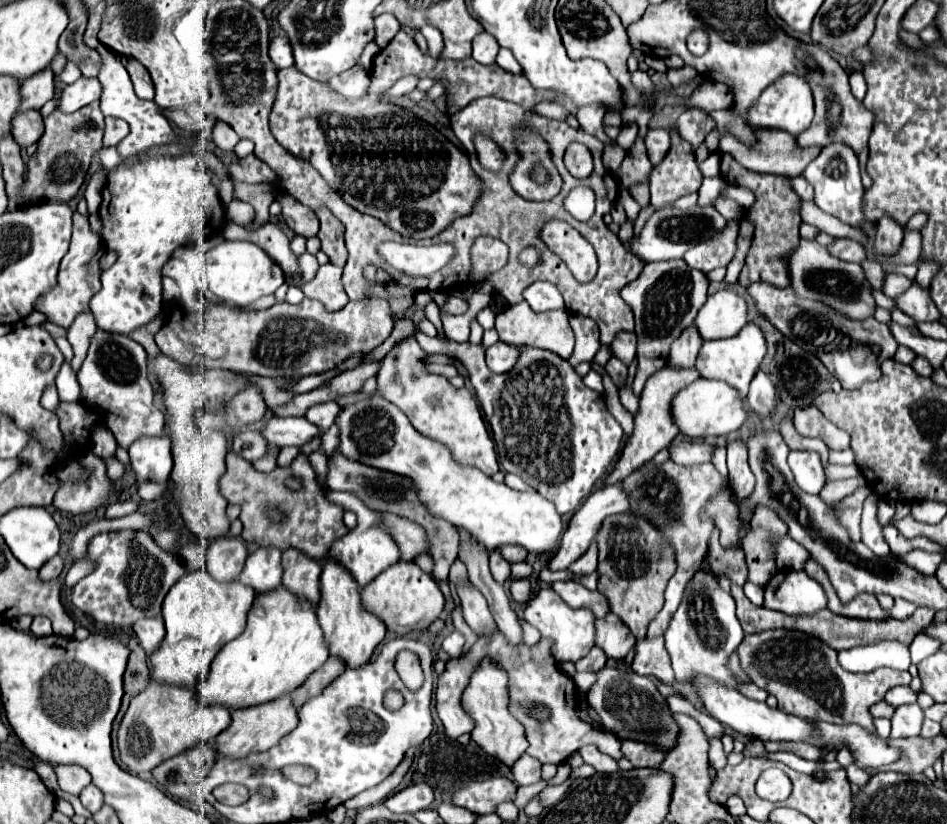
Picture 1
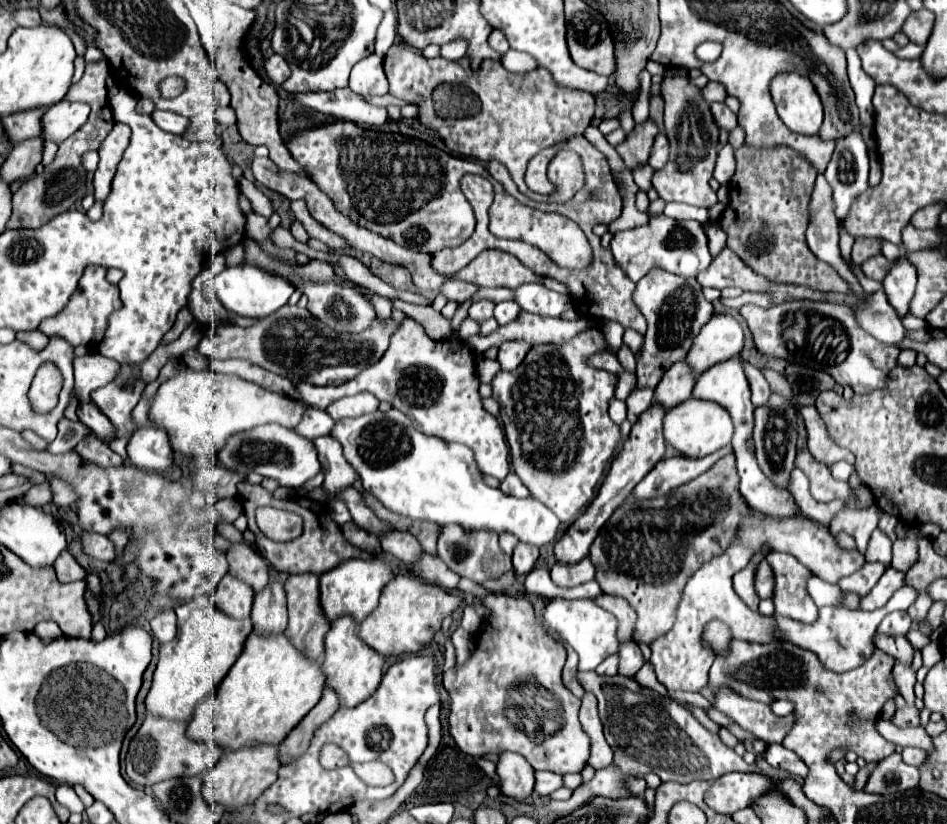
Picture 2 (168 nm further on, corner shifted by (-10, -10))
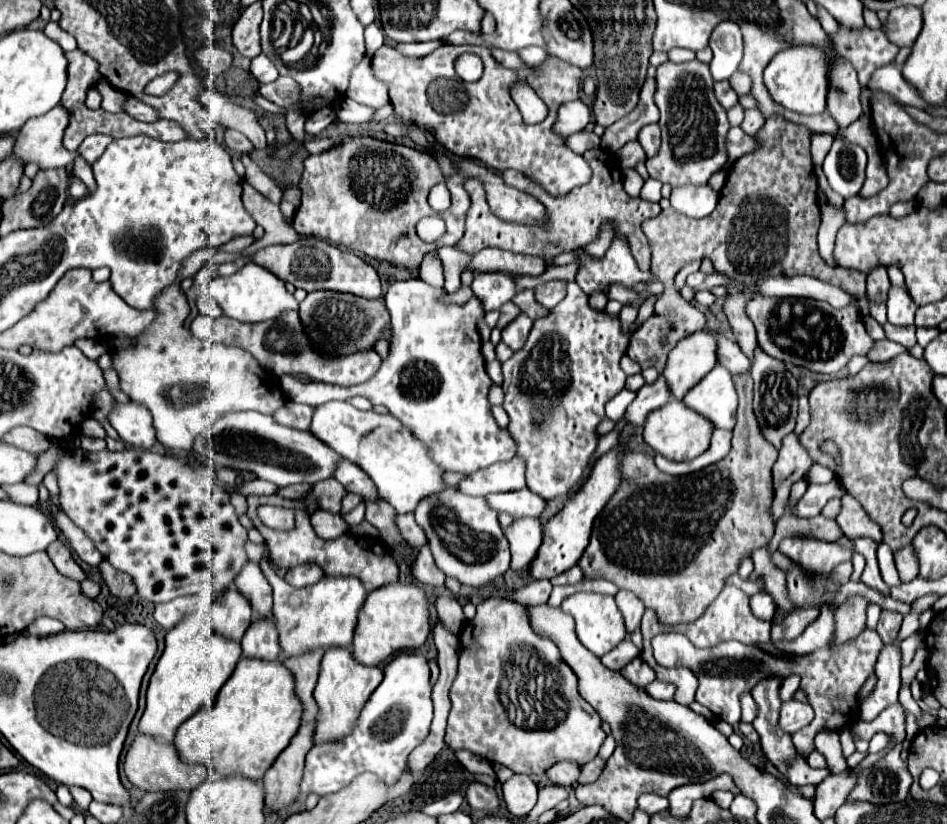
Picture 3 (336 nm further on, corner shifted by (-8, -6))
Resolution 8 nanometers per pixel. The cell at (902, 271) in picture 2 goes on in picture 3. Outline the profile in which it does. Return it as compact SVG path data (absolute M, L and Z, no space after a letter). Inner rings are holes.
M891 286L889 300L887 300L887 318L891 324L897 326L911 326L915 318L915 302L909 298L909 292L905 288Z

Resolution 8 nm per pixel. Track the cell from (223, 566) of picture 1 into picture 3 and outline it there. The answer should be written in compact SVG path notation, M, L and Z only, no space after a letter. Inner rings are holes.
M229 588L223 596L217 598L211 608L211 628L233 642L241 642L245 630L253 622L253 612L249 602L235 588Z

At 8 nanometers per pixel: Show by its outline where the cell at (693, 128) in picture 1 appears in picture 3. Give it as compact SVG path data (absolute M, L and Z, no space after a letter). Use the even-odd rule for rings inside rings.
M727 80L715 82L715 96L717 96L717 100L721 102L721 106L725 110L729 110L737 102L737 94L735 94L735 90L731 88L731 84Z

